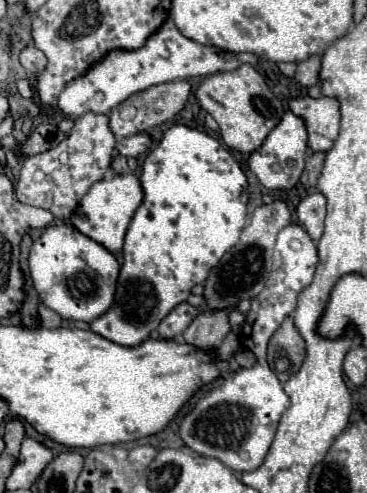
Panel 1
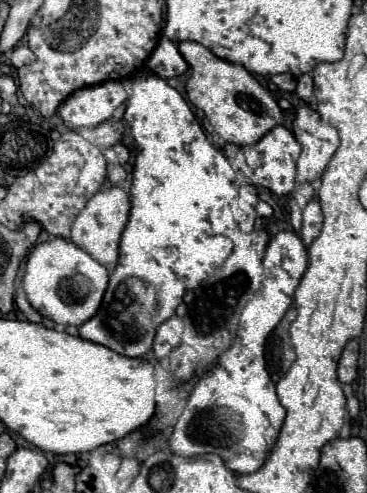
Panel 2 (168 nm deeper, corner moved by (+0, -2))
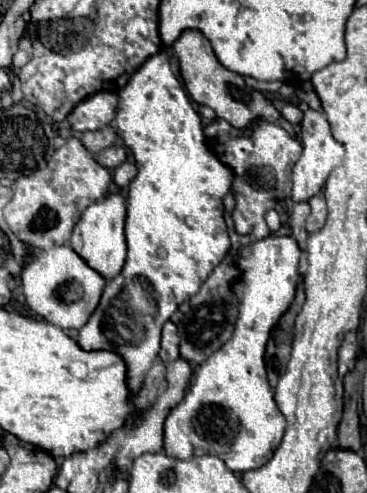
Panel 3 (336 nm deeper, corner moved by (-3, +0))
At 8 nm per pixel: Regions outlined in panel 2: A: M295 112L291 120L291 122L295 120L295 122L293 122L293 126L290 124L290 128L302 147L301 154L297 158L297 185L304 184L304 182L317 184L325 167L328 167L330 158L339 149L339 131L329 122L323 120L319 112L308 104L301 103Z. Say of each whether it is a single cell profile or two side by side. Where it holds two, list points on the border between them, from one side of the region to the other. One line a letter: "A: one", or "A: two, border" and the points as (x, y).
A: one

